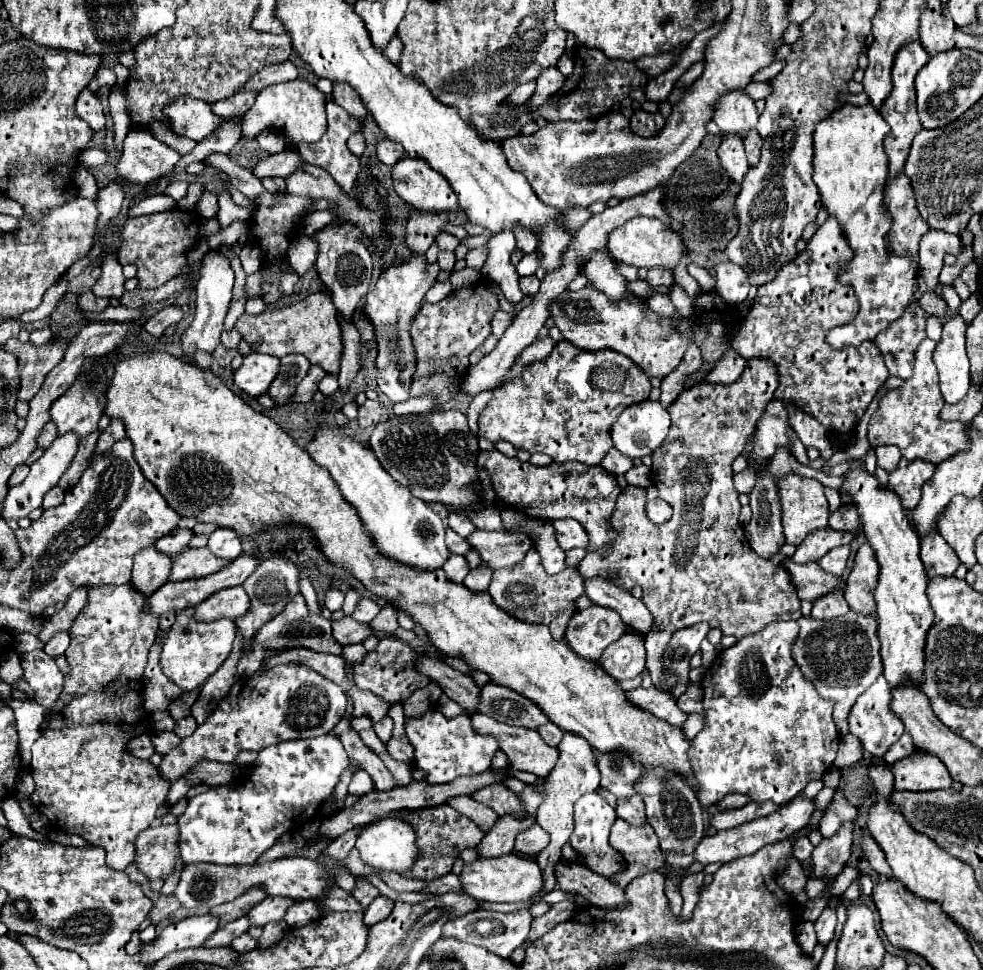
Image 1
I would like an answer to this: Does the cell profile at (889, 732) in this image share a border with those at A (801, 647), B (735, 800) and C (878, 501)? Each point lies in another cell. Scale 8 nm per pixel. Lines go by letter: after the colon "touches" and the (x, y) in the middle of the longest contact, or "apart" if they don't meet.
A: touches (855, 702)
B: apart
C: touches (886, 680)

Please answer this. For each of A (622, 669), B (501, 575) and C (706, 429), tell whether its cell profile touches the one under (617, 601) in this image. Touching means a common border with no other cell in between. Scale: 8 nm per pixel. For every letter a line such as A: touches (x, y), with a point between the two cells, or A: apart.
A: touches (636, 633)
B: touches (584, 586)
C: touches (609, 581)

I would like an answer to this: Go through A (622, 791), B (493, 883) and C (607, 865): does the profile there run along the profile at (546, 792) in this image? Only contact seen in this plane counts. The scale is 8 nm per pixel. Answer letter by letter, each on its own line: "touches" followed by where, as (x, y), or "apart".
A: touches (597, 767)
B: touches (543, 876)
C: touches (572, 813)

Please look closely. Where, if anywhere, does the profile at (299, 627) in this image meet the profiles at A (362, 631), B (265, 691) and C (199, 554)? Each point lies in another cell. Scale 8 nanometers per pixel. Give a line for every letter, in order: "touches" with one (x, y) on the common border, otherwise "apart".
A: touches (333, 635)
B: touches (247, 674)
C: apart

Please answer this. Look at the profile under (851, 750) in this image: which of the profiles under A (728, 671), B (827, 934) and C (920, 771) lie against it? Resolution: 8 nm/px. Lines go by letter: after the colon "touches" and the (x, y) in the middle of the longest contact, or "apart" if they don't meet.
A: touches (837, 749)
B: apart
C: apart

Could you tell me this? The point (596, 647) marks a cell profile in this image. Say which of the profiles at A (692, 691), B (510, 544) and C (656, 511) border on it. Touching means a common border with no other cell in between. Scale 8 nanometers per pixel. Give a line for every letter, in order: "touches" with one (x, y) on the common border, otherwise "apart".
A: apart
B: apart
C: apart

